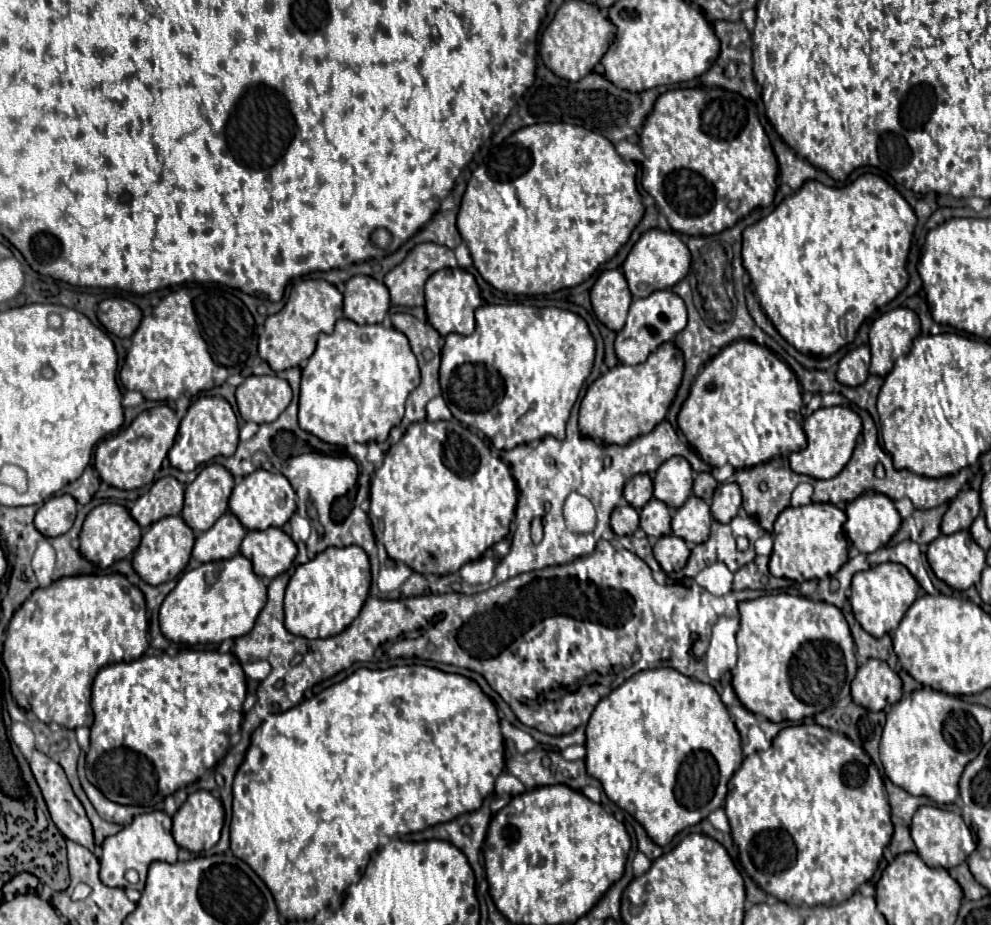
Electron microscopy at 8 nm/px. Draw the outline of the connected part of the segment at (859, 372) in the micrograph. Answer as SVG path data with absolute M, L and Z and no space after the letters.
M859 346L849 352L837 368L837 380L843 386L859 386L869 376L869 346Z

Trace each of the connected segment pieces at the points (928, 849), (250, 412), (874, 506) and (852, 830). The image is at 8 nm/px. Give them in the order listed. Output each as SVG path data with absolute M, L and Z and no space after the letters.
M921 806L919 812L915 812L913 824L911 824L911 838L917 846L919 856L929 868L951 870L961 862L965 862L969 854L975 850L975 838L967 828L967 824L963 822L963 818L955 812L941 810L937 806Z
M249 376L235 392L243 420L273 422L291 402L291 386L279 376Z
M865 492L847 504L845 532L859 552L875 552L885 546L901 526L901 516L891 498Z
M801 724L801 726L787 726L783 728L769 750L765 752L755 752L747 756L741 764L741 768L731 776L729 780L729 794L725 798L725 814L731 824L731 836L733 842L739 848L739 862L745 868L745 872L753 878L753 882L767 894L775 896L777 900L791 904L791 906L817 906L817 904L829 904L829 902L845 902L855 894L855 890L863 884L869 882L871 876L875 874L879 860L883 858L883 848L889 844L891 834L893 834L893 824L891 824L891 808L887 804L887 794L883 780L873 764L873 760L867 756L867 752L859 746L855 746L847 736L837 734L819 724Z

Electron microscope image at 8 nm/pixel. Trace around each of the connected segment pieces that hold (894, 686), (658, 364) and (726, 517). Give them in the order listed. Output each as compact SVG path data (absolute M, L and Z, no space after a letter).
M867 660L859 666L857 676L851 682L853 702L879 712L887 704L895 704L901 698L901 678L883 660Z
M673 344L659 346L645 362L635 366L617 364L607 374L599 376L587 390L579 408L579 432L587 438L597 438L603 444L625 446L631 440L649 434L665 420L671 402L683 378L683 354Z
M735 482L731 484L719 484L719 488L715 490L713 502L711 502L711 514L717 522L727 524L731 522L741 506L741 490Z

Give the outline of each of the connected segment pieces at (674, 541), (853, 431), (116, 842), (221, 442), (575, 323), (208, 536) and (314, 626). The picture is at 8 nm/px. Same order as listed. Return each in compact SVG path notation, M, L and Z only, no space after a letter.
M663 536L657 540L657 544L653 546L653 554L655 560L659 562L659 566L669 574L669 572L679 572L685 568L687 560L689 560L689 546L683 538L679 536Z
M845 406L819 408L809 418L805 418L803 430L809 444L799 454L789 456L791 470L797 474L811 476L815 480L827 480L827 478L837 476L843 470L843 466L849 462L853 448L857 444L857 436L861 434L861 418L857 416L857 412Z
M149 812L149 814L139 814L135 820L125 826L121 832L115 836L109 836L103 842L103 856L101 856L101 882L107 886L115 888L125 888L129 882L125 880L125 872L129 868L135 868L139 872L139 882L135 884L137 890L143 890L145 878L147 878L147 868L151 862L161 860L161 862L177 862L177 852L179 846L175 844L171 836L171 818L165 812Z
M201 396L189 406L187 414L183 416L179 434L167 458L171 466L179 468L181 472L191 472L199 464L205 464L215 456L231 456L237 444L239 444L239 426L231 404L221 396Z
M483 304L475 310L475 322L477 328L471 336L449 334L441 350L441 392L445 402L451 406L449 410L453 418L479 428L487 438L491 438L497 450L511 450L545 436L563 440L569 412L593 368L595 358L595 340L585 320L559 308Z
M227 512L209 530L197 536L191 556L197 562L215 562L215 560L231 558L239 552L245 534L247 530L239 522L239 518Z
M327 548L291 576L285 592L285 628L291 634L315 640L335 636L355 620L371 586L369 560L363 548Z

